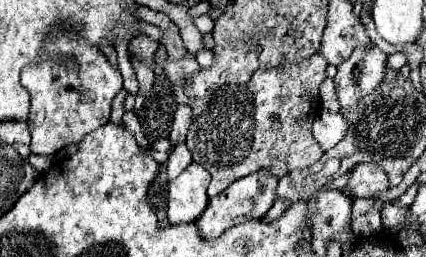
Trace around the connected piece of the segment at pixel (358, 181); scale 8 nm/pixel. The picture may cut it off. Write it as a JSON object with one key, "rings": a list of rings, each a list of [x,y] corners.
{"rings":[[[374,162],[361,163],[353,169],[349,189],[353,197],[373,197],[389,189],[389,179],[381,165]]]}

